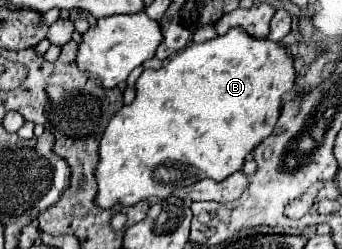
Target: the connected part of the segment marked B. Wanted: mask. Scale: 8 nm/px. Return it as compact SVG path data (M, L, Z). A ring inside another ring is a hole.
M239 28L217 36L211 42L185 46L159 70L143 70L135 90L135 100L123 106L109 122L99 140L99 162L95 168L99 208L133 206L141 200L165 200L175 186L191 186L203 178L225 180L241 170L245 156L271 134L281 108L281 98L293 88L293 58L277 42L251 38Z

